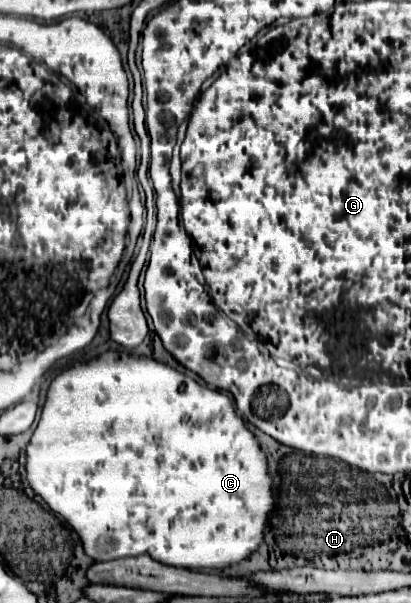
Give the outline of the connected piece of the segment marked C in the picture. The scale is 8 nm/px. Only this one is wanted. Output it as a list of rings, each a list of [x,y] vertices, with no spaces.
[[[112,350],[88,362],[74,362],[68,370],[62,370],[52,380],[46,392],[46,402],[42,406],[40,422],[26,446],[24,468],[26,468],[26,480],[30,488],[48,504],[48,508],[56,516],[62,516],[66,524],[80,536],[86,556],[90,556],[94,562],[150,554],[156,562],[166,564],[166,566],[190,568],[190,570],[192,568],[222,570],[226,566],[232,566],[250,558],[260,548],[260,544],[264,542],[264,530],[268,526],[270,514],[276,508],[274,478],[268,470],[266,454],[260,442],[256,440],[254,432],[250,432],[244,420],[236,414],[228,394],[218,392],[206,384],[200,384],[194,378],[180,374],[178,370],[174,370],[172,366],[164,362],[156,362],[154,358],[112,352]]]

